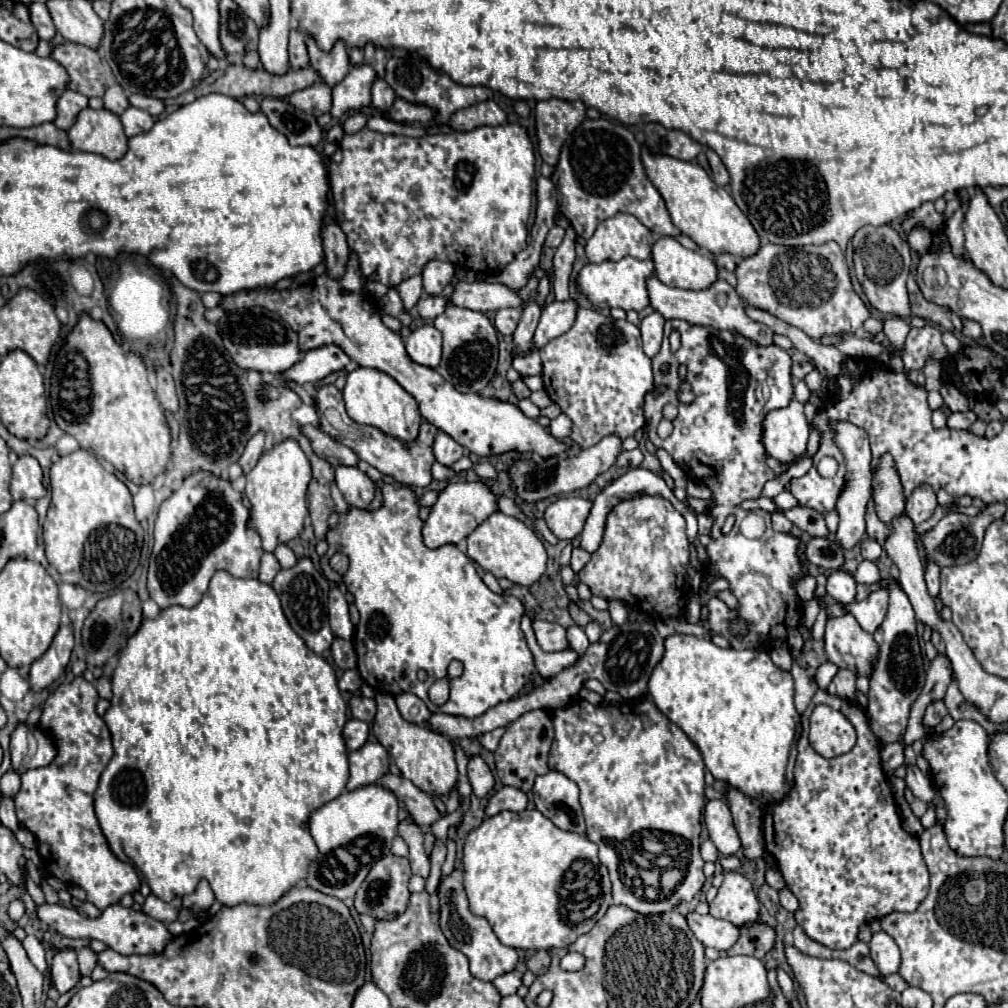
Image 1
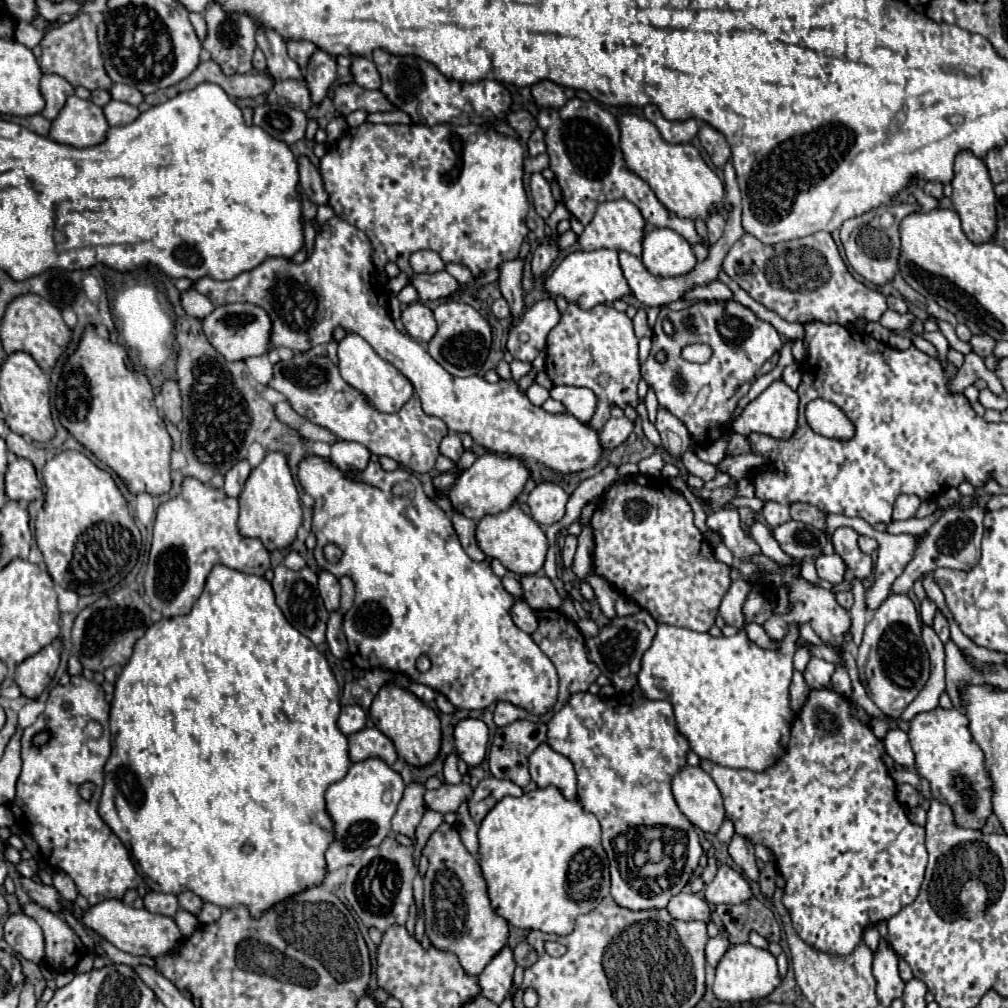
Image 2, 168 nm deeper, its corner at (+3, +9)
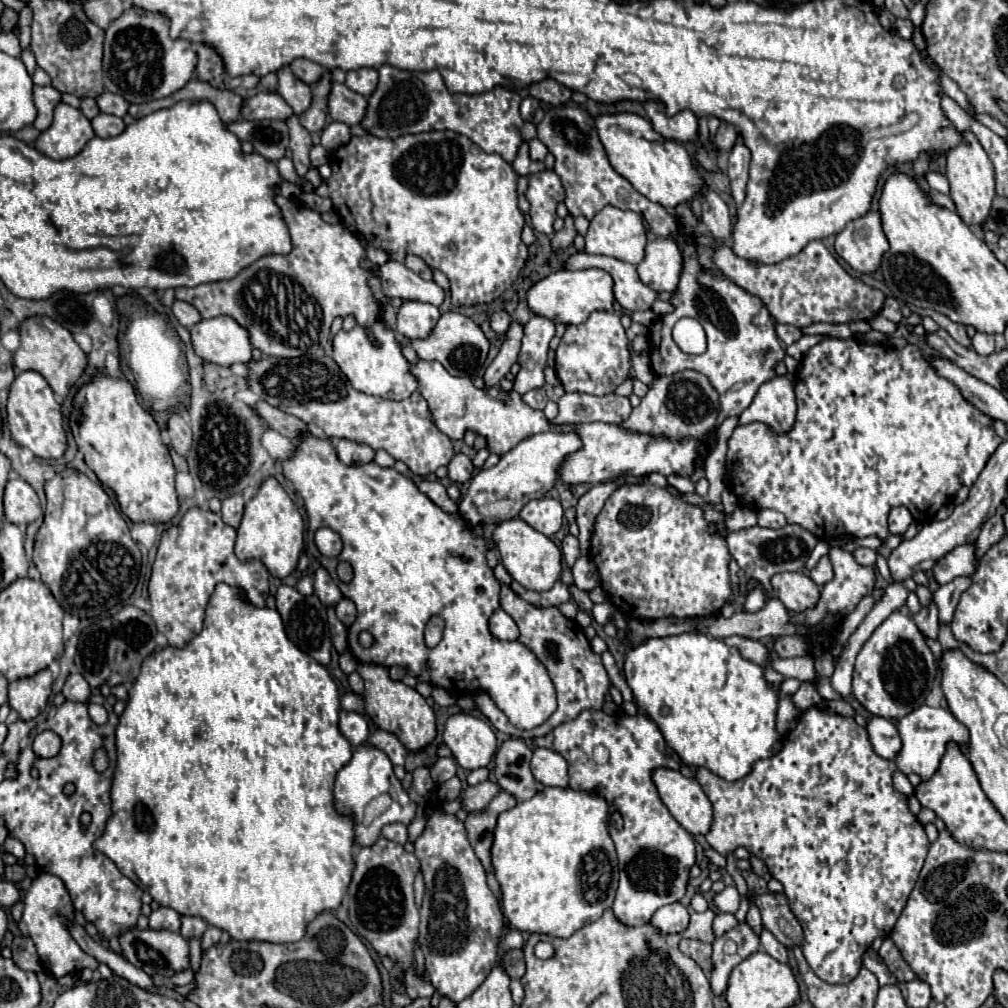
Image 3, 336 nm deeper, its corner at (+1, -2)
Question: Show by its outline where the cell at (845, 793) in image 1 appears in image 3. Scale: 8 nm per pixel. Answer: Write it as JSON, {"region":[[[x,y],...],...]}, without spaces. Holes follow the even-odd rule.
{"region":[[[810,707],[808,711],[804,711],[798,717],[796,727],[786,735],[782,749],[768,757],[768,759],[760,759],[758,763],[754,763],[750,775],[746,775],[744,779],[738,781],[726,781],[718,775],[714,775],[708,769],[698,769],[696,779],[702,785],[706,797],[712,803],[714,809],[714,817],[712,817],[712,827],[706,833],[706,841],[710,843],[710,847],[714,847],[718,853],[726,855],[730,851],[734,851],[736,847],[746,847],[752,855],[760,857],[770,875],[774,879],[778,879],[784,887],[784,893],[790,901],[790,909],[792,913],[798,917],[802,929],[804,929],[804,943],[802,943],[802,953],[808,961],[808,965],[812,967],[812,971],[826,983],[846,983],[850,977],[854,979],[862,967],[862,955],[864,951],[872,945],[872,941],[876,937],[886,937],[890,935],[890,931],[894,929],[896,919],[900,917],[908,895],[920,875],[920,869],[924,865],[926,853],[928,853],[928,837],[924,833],[922,823],[914,817],[914,813],[908,809],[908,797],[902,795],[900,791],[894,789],[892,785],[892,775],[896,771],[896,763],[892,759],[882,759],[880,755],[874,753],[870,741],[868,741],[868,733],[864,727],[860,727],[852,717],[842,717],[842,715],[830,715],[818,707]]]}

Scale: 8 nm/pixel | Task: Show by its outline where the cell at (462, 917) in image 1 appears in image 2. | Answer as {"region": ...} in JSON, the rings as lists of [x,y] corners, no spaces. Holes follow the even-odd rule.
{"region":[[[442,824],[426,842],[422,854],[430,860],[424,876],[426,934],[432,946],[456,954],[462,968],[468,974],[478,976],[508,944],[508,924],[492,910],[478,860],[464,848],[454,826]]]}

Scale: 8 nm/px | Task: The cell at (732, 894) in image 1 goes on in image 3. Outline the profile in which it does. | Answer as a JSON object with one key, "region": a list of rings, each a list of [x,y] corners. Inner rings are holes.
{"region":[[[726,887],[722,893],[718,893],[714,897],[714,905],[722,913],[736,913],[738,911],[738,903],[740,903],[740,895],[738,895],[736,887]]]}

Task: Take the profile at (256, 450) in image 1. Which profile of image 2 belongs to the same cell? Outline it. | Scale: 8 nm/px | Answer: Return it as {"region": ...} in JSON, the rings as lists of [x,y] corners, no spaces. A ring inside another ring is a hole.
{"region":[[[240,460],[240,462],[236,462],[236,464],[226,472],[224,492],[226,492],[228,496],[234,496],[234,498],[236,498],[236,496],[240,494],[242,486],[244,486],[248,474],[250,474],[250,464],[248,464],[248,460]]]}

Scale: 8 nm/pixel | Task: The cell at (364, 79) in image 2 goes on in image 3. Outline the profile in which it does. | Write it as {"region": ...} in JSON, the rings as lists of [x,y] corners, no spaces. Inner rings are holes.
{"region":[[[370,67],[348,71],[346,73],[346,85],[352,91],[368,97],[376,89],[376,85],[378,85],[378,71],[376,69],[370,69]]]}

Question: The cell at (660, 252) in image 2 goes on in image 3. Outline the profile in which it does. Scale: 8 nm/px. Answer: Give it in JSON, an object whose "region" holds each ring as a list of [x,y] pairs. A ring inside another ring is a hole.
{"region":[[[654,239],[646,245],[646,257],[638,265],[644,285],[654,291],[674,291],[682,271],[682,251],[674,239]]]}

